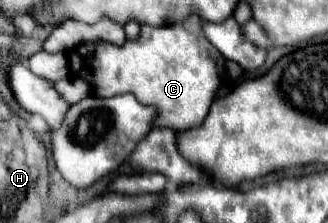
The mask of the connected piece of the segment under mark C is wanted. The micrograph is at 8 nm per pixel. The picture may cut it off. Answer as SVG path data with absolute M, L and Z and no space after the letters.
M197 16L187 18L181 24L171 24L163 28L153 28L153 26L143 26L141 36L137 40L127 40L123 46L113 46L113 44L97 44L93 52L93 76L89 78L91 90L95 96L107 98L107 96L117 96L117 94L133 94L141 104L155 106L159 116L155 120L155 126L167 126L175 130L187 130L199 126L209 112L209 106L213 102L213 96L217 92L220 84L225 85L230 79L225 79L226 68L222 54L217 52L201 34L203 20Z

